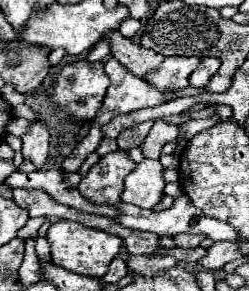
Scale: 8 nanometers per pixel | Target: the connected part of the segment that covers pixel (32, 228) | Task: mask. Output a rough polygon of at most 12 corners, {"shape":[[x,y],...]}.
{"shape":[[54,216],[30,218],[18,236],[22,240],[38,236],[44,222],[52,225],[59,220]]}

